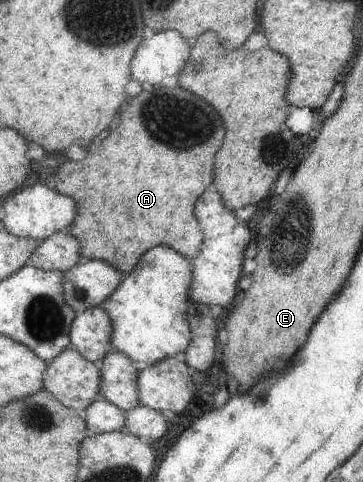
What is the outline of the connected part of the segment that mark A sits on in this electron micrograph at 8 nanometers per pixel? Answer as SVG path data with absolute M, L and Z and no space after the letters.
M160 84L143 90L130 100L120 114L116 128L110 130L96 150L88 150L86 158L78 162L64 160L53 177L53 188L74 198L78 206L78 218L74 218L68 231L80 243L82 260L104 261L123 275L136 268L142 254L156 244L166 244L189 259L197 256L202 231L192 208L196 198L213 182L212 158L216 156L224 134L218 112L194 94L182 88L168 90Z

